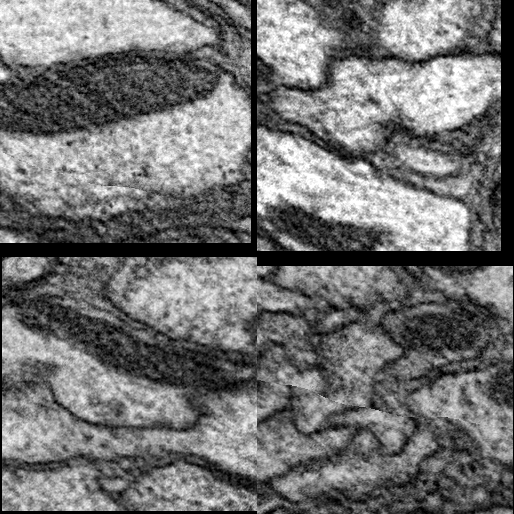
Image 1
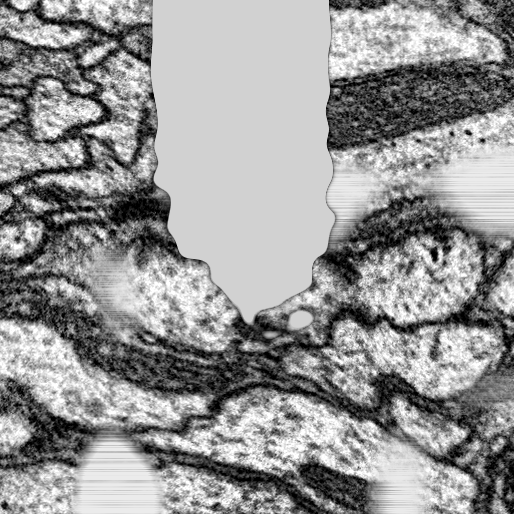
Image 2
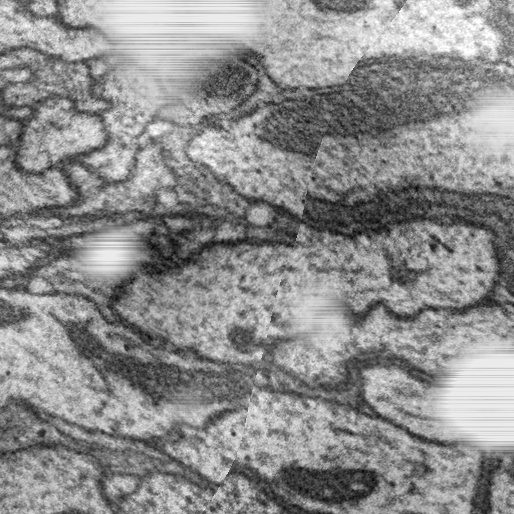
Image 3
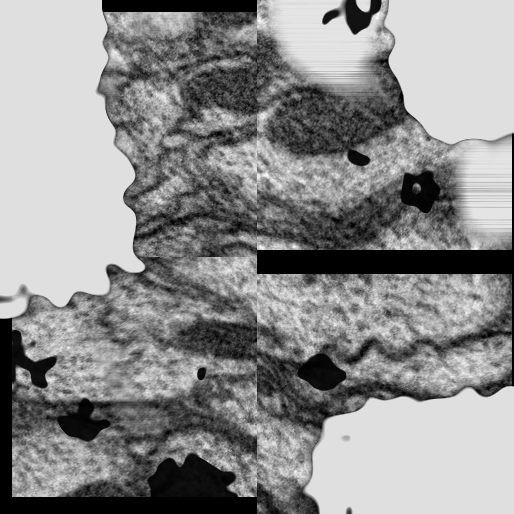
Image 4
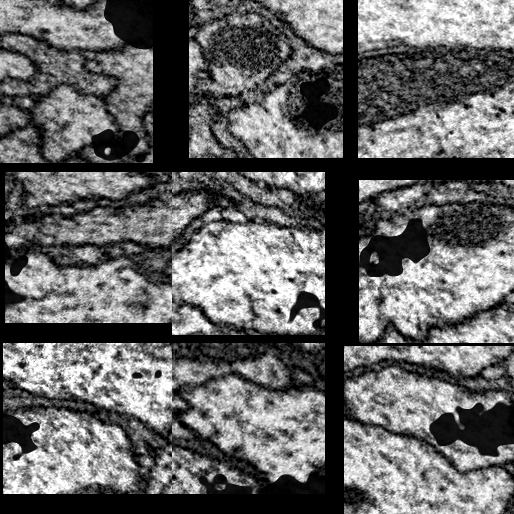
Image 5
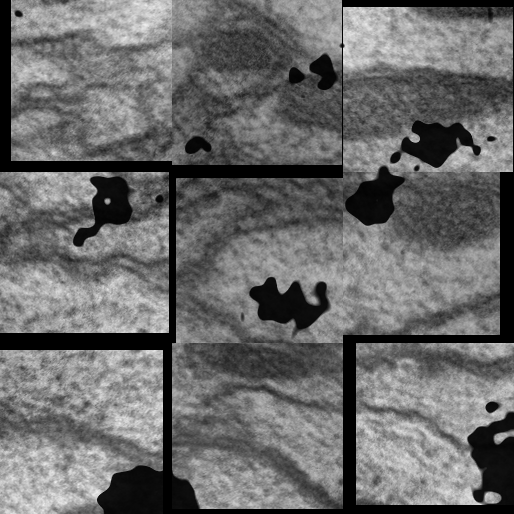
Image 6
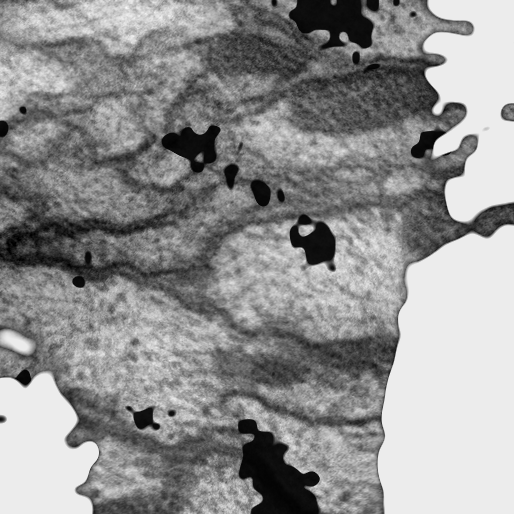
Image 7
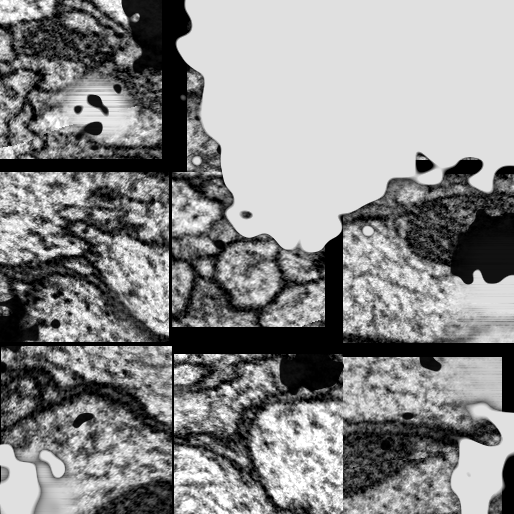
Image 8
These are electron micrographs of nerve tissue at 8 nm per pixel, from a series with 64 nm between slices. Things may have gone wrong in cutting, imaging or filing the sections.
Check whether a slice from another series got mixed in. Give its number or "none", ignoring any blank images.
none

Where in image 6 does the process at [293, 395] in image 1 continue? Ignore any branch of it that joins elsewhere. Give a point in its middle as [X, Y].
[109, 118]

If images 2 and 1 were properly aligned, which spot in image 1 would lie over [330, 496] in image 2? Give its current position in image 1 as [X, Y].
[310, 240]

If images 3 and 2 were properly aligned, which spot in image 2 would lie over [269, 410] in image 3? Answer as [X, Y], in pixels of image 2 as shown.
[295, 415]

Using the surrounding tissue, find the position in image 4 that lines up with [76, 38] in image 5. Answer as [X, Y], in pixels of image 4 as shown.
[115, 61]

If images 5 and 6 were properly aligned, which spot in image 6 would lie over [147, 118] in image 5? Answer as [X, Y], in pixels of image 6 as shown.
[170, 113]

